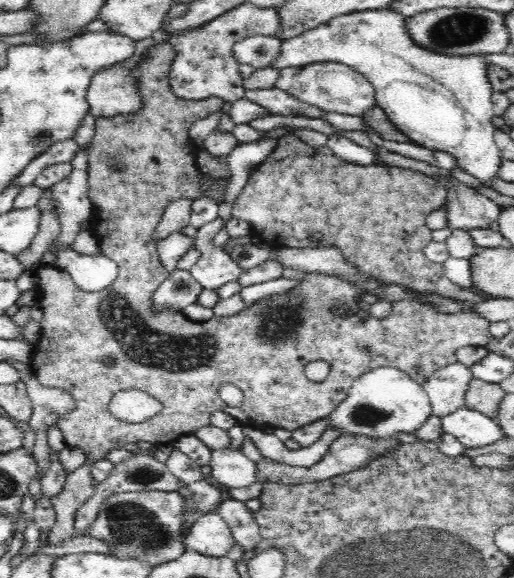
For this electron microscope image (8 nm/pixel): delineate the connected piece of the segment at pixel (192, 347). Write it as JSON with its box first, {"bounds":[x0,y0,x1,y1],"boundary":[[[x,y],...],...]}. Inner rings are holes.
{"bounds":[30,39,493,545],"boundary":[[[167,39],[150,45],[129,71],[131,84],[139,89],[140,111],[111,117],[95,116],[94,137],[87,147],[88,197],[92,202],[88,229],[98,239],[100,251],[119,265],[116,281],[104,289],[88,292],[80,289],[72,277],[56,265],[52,267],[40,263],[32,269],[36,277],[37,307],[42,309],[43,318],[40,321],[40,335],[30,355],[30,369],[44,387],[59,387],[76,400],[77,408],[63,416],[56,427],[63,435],[66,446],[80,449],[87,455],[83,465],[67,472],[64,488],[51,499],[56,517],[47,537],[52,545],[78,535],[76,511],[91,499],[98,485],[91,469],[96,463],[107,460],[112,449],[125,447],[126,443],[172,444],[182,435],[206,427],[211,423],[210,415],[216,411],[227,413],[242,426],[248,425],[262,431],[265,428],[296,431],[332,413],[334,407],[346,399],[356,379],[367,371],[396,368],[422,386],[441,367],[457,362],[458,349],[469,345],[487,347],[493,338],[492,326],[484,316],[474,312],[440,313],[430,304],[418,300],[394,302],[387,317],[368,316],[368,319],[361,321],[356,316],[356,309],[360,305],[354,302],[354,297],[361,292],[360,288],[342,278],[322,273],[303,274],[296,287],[284,293],[280,291],[264,295],[236,315],[228,317],[215,315],[208,321],[198,322],[192,321],[183,312],[166,314],[152,310],[152,293],[171,274],[164,270],[158,257],[157,245],[162,239],[155,237],[156,228],[169,203],[177,199],[194,201],[204,193],[203,176],[196,166],[199,149],[188,136],[188,129],[198,119],[205,119],[220,109],[225,102],[220,98],[196,100],[178,97],[170,84],[171,65],[175,57],[175,49]],[[104,357],[115,359],[110,368],[102,364]],[[318,359],[330,363],[330,382],[317,384],[305,374],[305,365]],[[225,383],[242,390],[244,399],[240,407],[230,407],[220,397],[220,388]],[[124,390],[144,390],[162,403],[162,411],[143,423],[128,424],[118,420],[112,415],[109,405],[114,395]]]}

